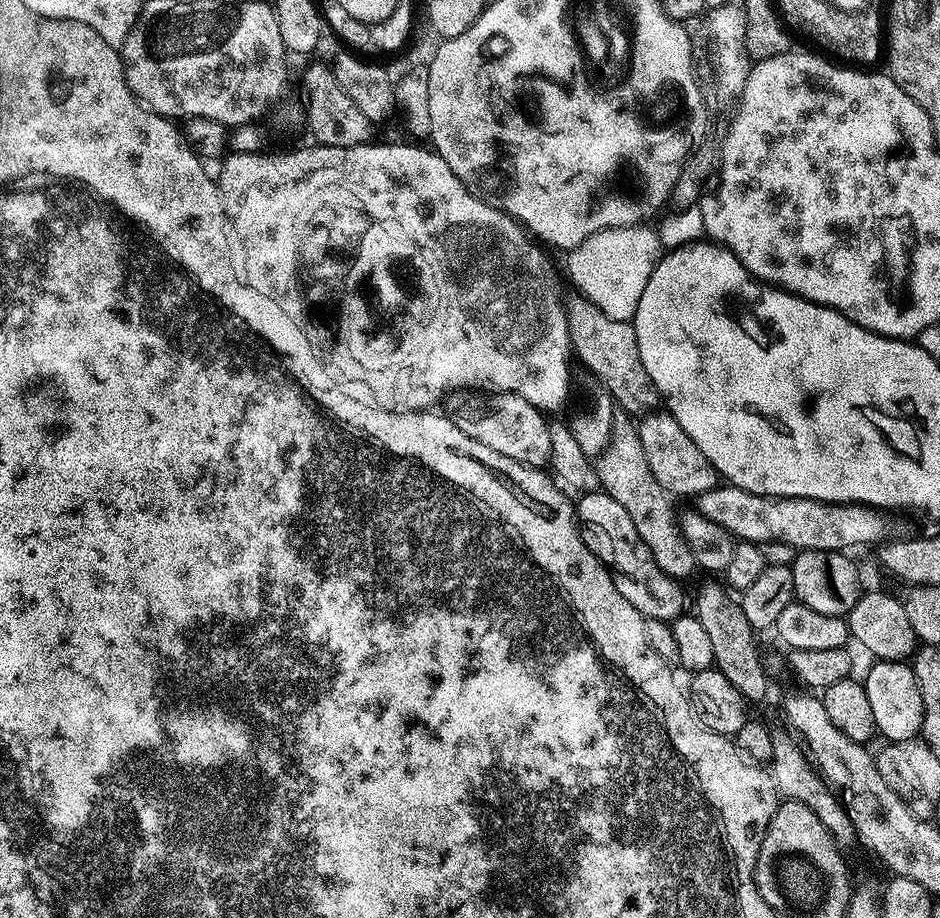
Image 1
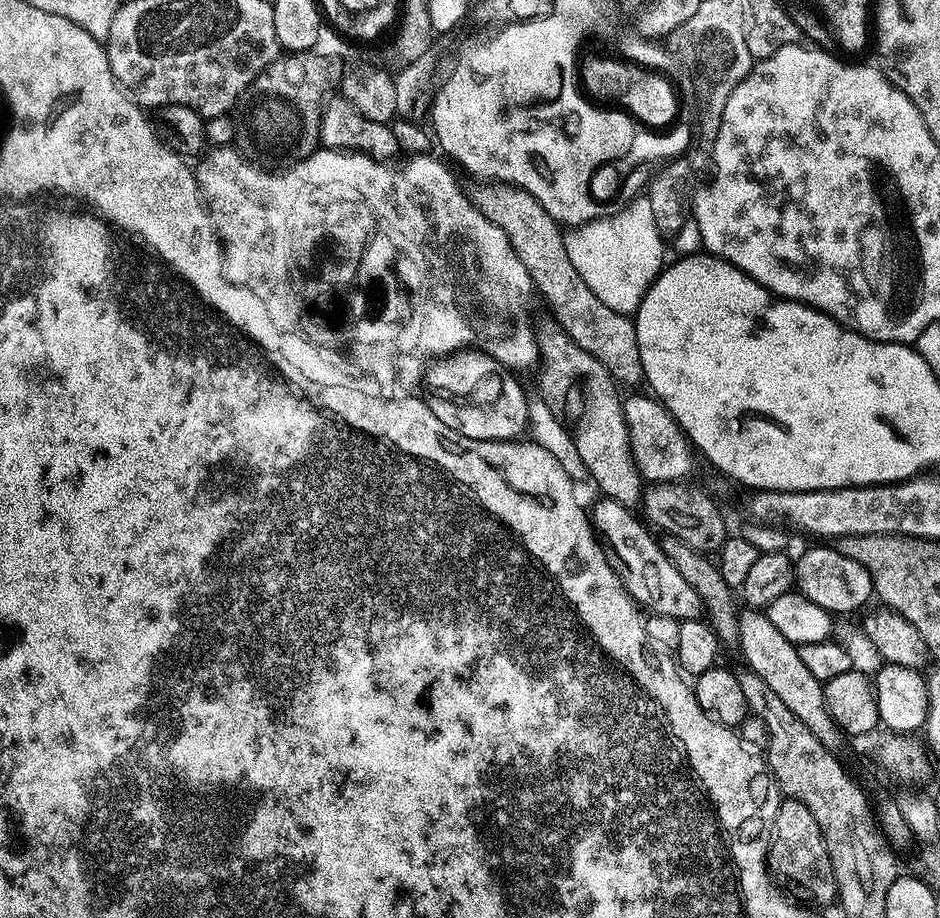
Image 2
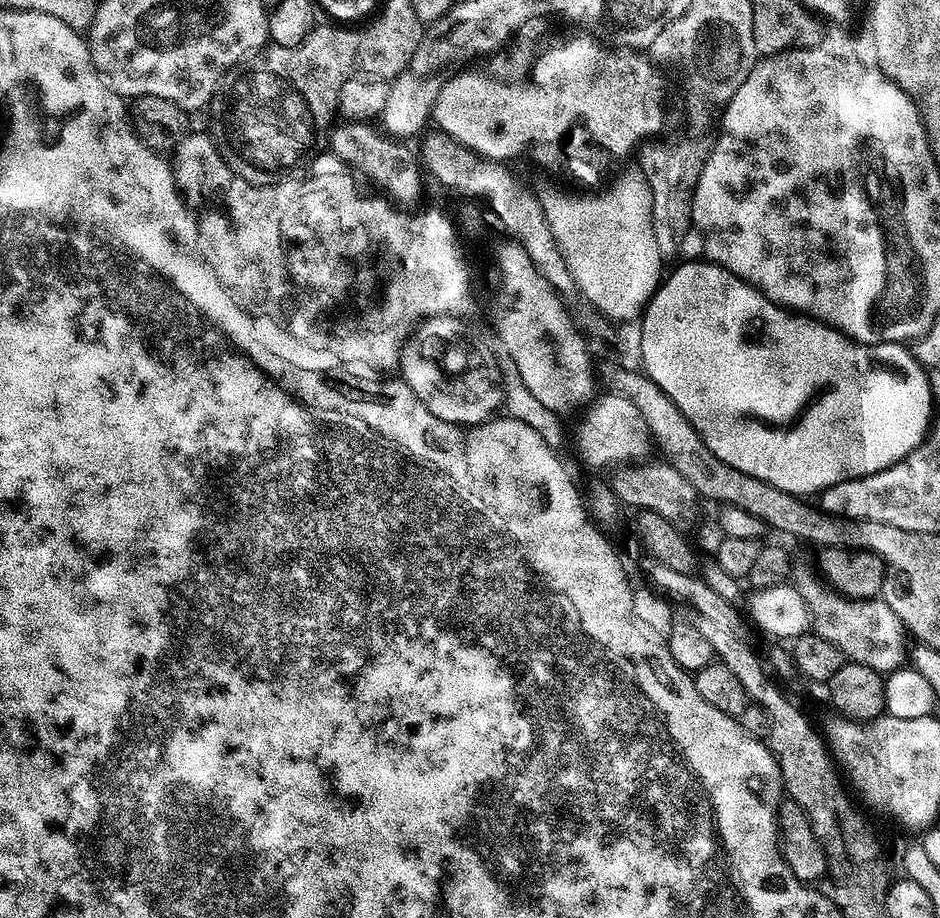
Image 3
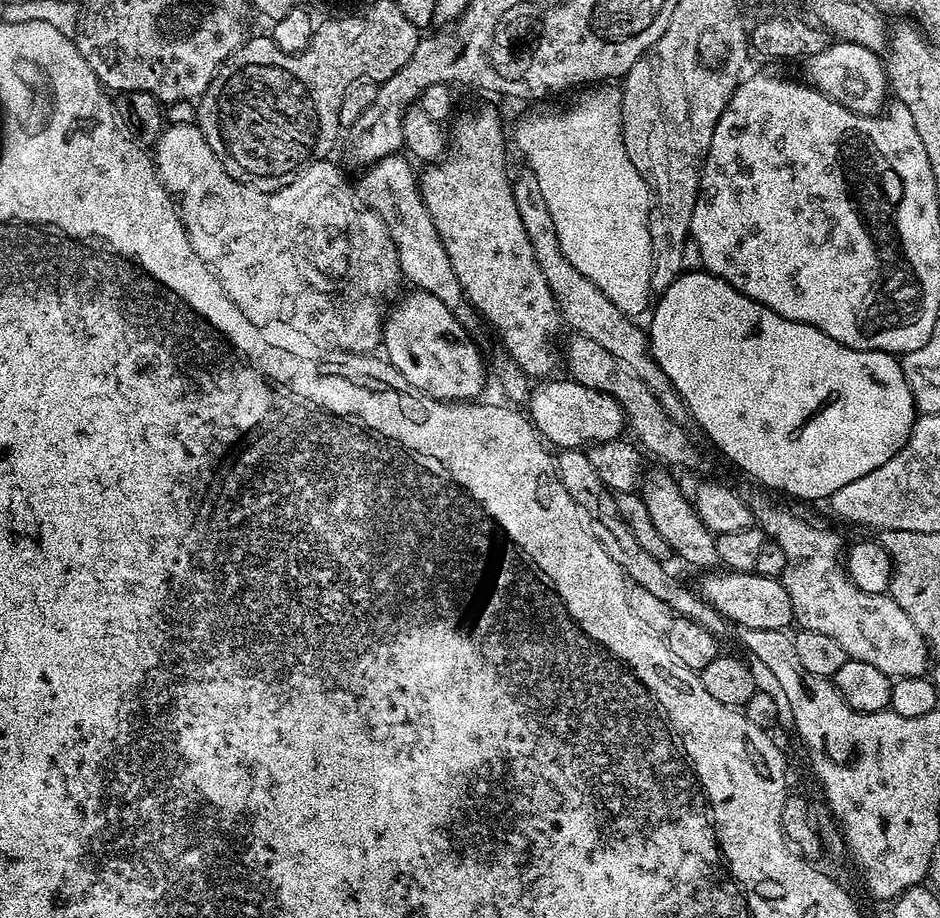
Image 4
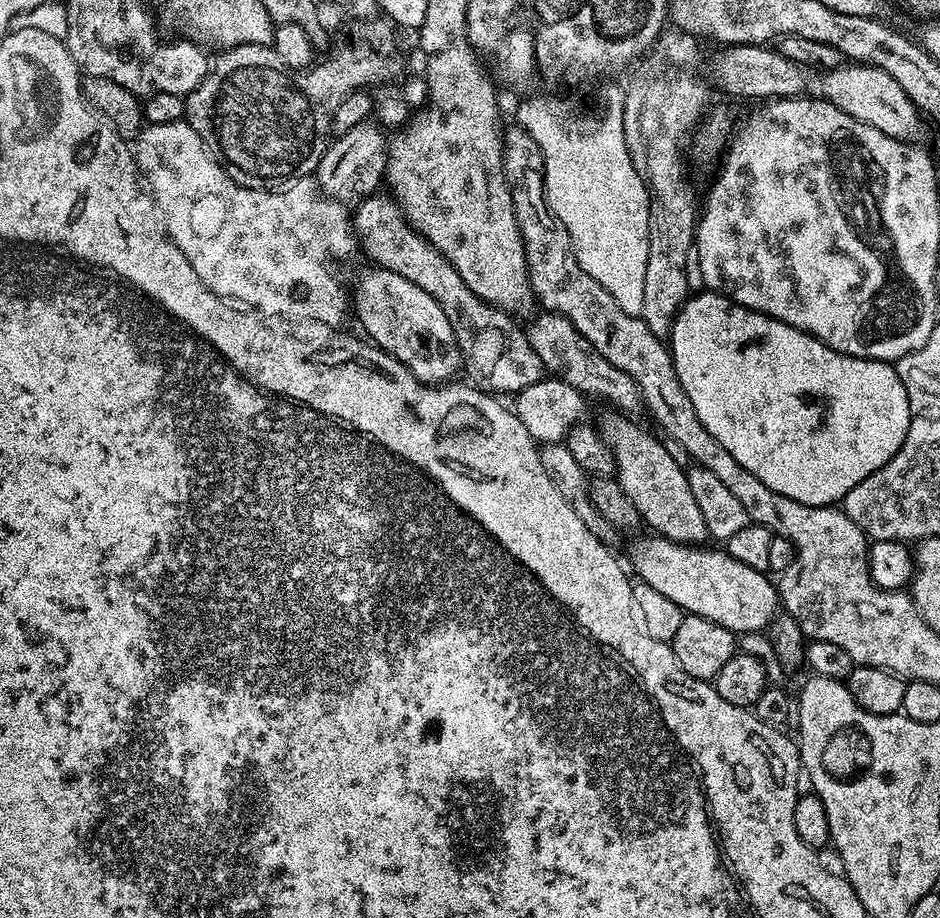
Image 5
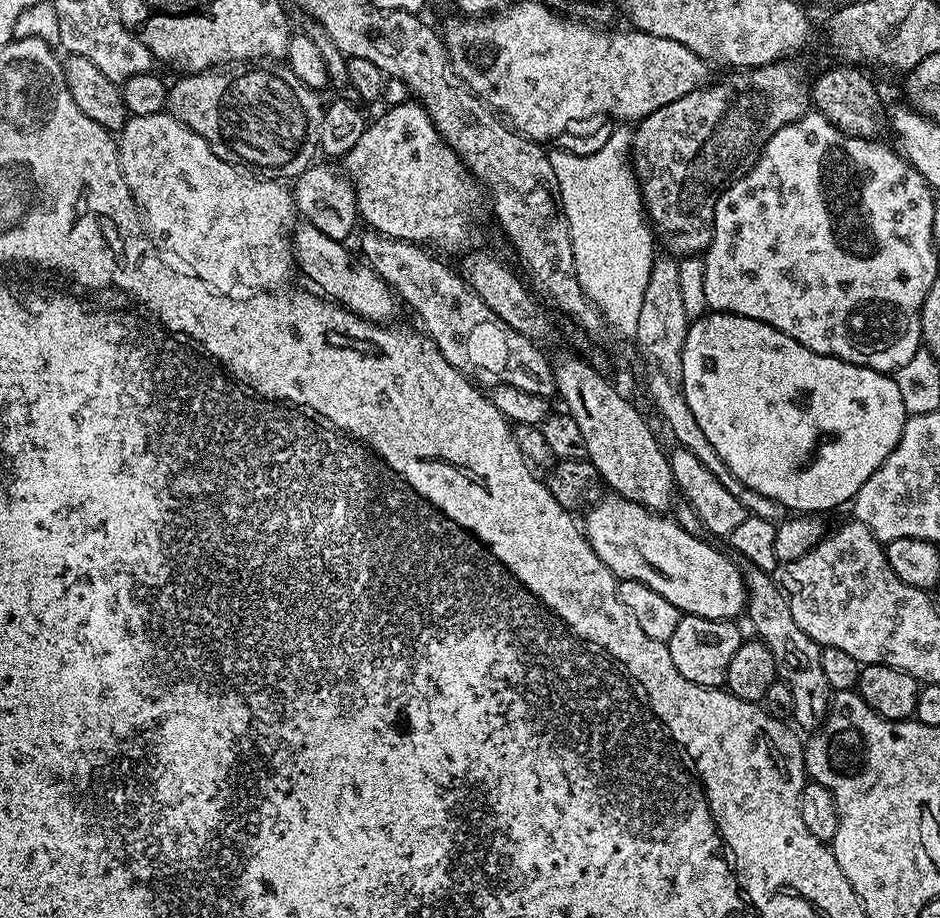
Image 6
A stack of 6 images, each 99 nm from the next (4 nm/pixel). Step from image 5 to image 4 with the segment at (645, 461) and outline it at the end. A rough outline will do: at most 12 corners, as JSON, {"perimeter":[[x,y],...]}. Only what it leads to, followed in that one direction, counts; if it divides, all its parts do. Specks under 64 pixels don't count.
{"perimeter":[[670,475],[642,497],[678,558],[702,572],[720,564],[715,535]]}

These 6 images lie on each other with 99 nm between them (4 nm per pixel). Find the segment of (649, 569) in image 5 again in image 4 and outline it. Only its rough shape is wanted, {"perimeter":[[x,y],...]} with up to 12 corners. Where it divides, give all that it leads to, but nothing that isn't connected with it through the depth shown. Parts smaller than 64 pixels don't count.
{"perimeter":[[712,570],[699,595],[742,628],[787,629],[783,583]]}

